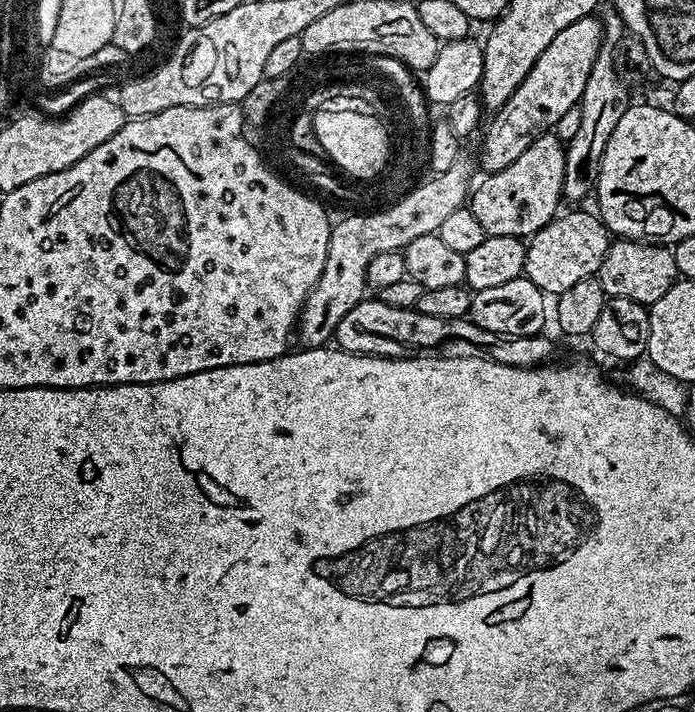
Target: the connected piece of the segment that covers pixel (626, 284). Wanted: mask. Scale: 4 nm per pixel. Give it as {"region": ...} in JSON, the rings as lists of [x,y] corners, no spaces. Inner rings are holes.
{"region":[[[613,239],[606,250],[598,279],[605,297],[634,298],[634,302],[651,306],[678,279],[672,248],[663,244],[645,244],[642,240]]]}

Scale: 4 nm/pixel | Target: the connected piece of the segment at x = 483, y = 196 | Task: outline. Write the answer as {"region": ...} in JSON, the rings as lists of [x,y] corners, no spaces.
{"region":[[[556,134],[539,136],[534,142],[530,142],[530,146],[526,146],[526,150],[522,150],[522,154],[518,154],[518,158],[514,158],[514,162],[510,162],[510,166],[506,166],[501,172],[487,173],[483,177],[485,180],[480,185],[479,183],[475,185],[470,196],[470,207],[474,218],[478,218],[479,225],[487,235],[530,238],[535,232],[542,230],[542,226],[556,219],[561,211],[560,204],[562,205],[566,144],[563,139],[559,140],[558,137],[552,135]]]}

